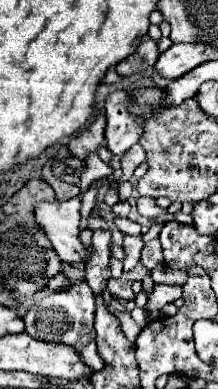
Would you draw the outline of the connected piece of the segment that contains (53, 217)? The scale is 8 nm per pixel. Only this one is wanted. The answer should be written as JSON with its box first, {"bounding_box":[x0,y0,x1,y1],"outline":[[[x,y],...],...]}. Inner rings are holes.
{"bounding_box":[35,195,93,263],"outline":[[[81,195],[69,201],[43,201],[35,205],[35,223],[51,241],[55,253],[67,263],[85,261],[93,253],[91,247],[79,241],[79,209]]]}

